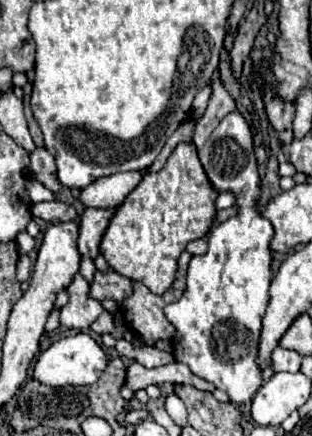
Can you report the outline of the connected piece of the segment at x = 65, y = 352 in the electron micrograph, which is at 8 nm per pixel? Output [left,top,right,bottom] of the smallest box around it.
[33,333,107,387]

